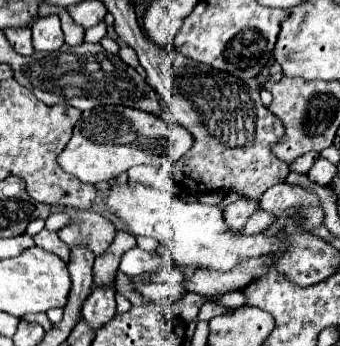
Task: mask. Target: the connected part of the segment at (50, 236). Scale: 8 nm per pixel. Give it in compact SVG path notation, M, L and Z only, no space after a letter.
M43 229L33 237L35 245L49 251L56 253L58 257L62 257L64 261L68 261L68 253L70 253L70 247L58 239L58 233L56 231L48 231Z

